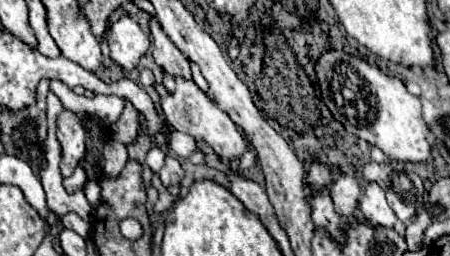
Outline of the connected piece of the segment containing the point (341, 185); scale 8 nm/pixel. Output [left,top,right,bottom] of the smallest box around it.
[331,175,361,219]

